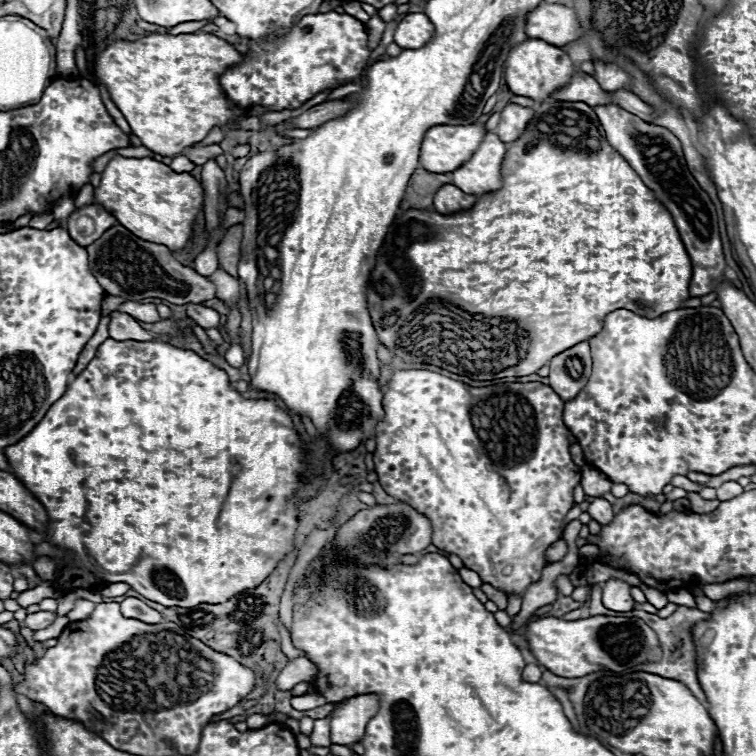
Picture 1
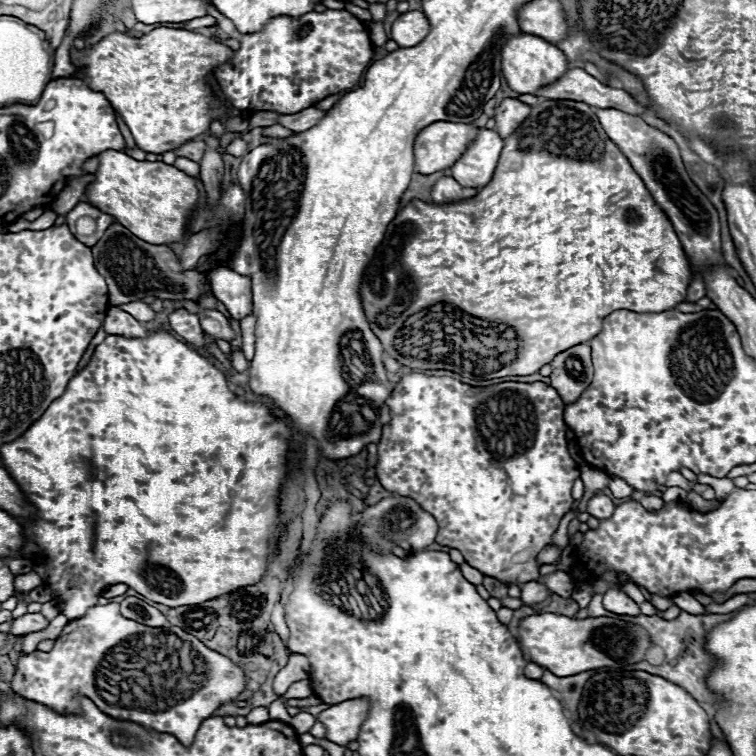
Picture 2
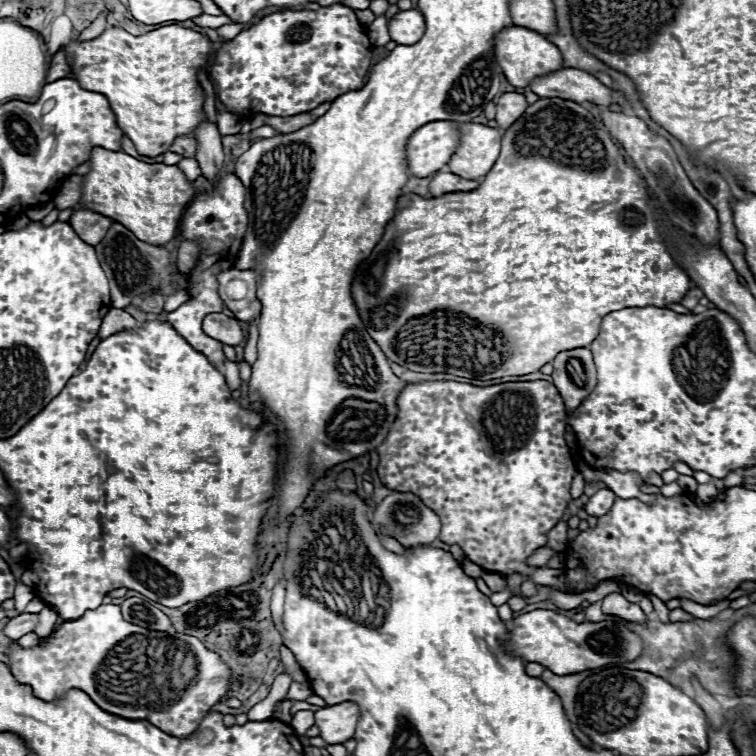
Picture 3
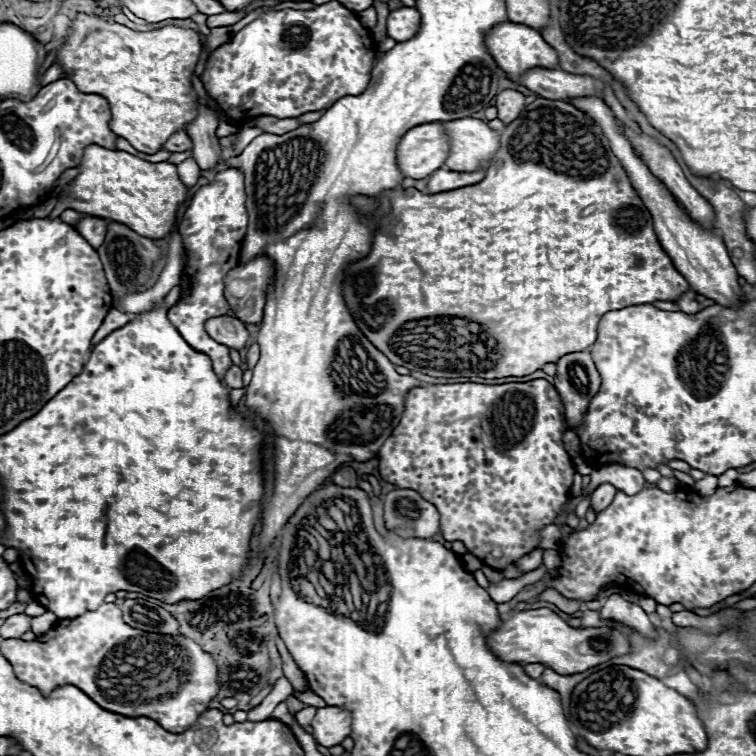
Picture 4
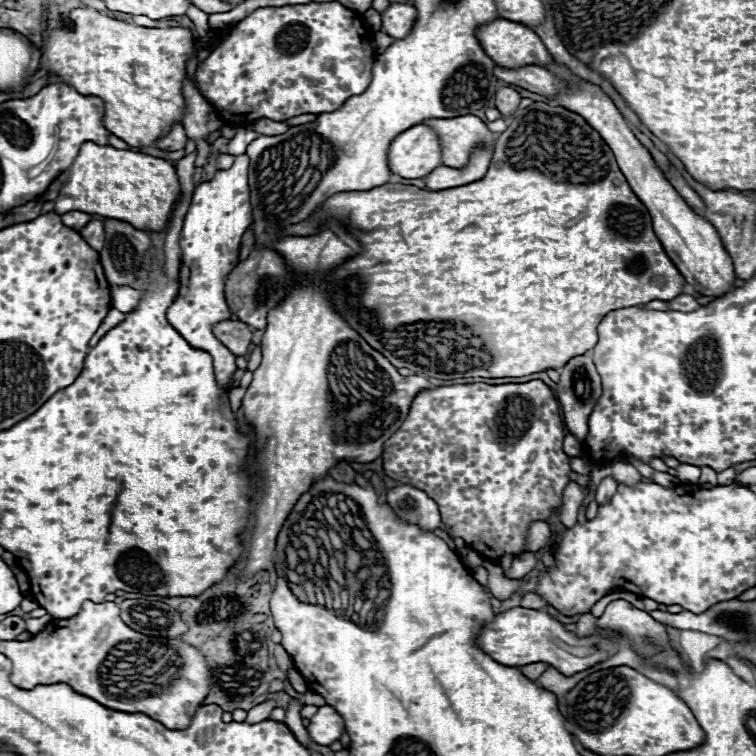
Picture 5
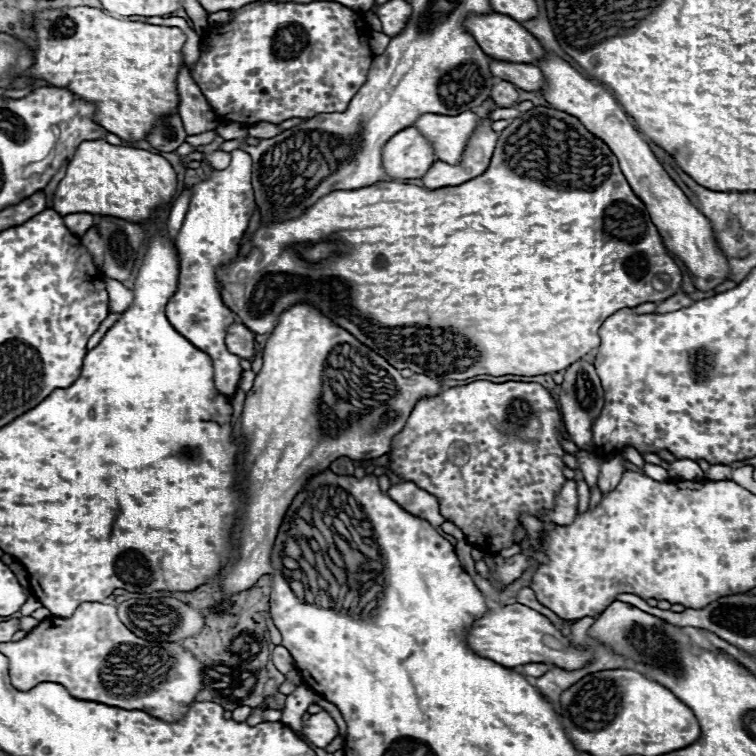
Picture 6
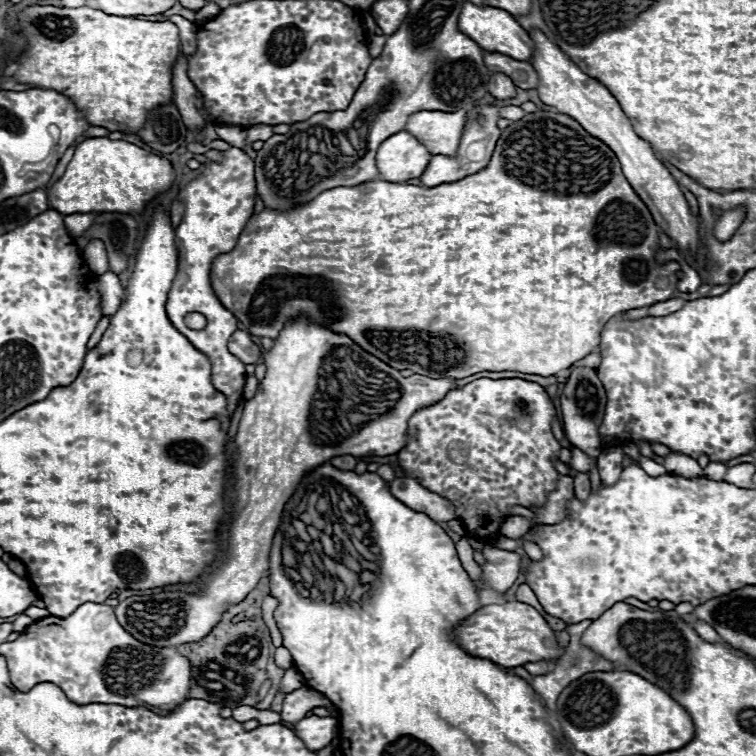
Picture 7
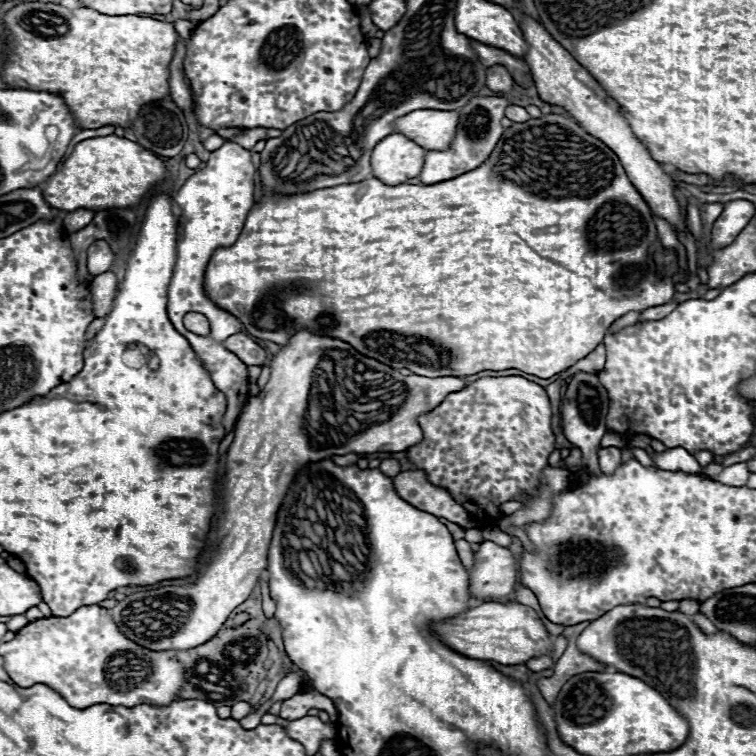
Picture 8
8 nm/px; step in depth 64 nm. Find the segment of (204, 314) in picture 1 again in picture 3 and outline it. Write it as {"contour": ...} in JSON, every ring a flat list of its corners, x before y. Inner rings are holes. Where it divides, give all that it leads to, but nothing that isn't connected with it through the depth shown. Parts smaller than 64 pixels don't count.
{"contour":[[176,290,174,294,166,298,163,309,166,312,171,312,185,303,188,299,189,296,185,290],[214,312,214,314,206,314,202,320,202,328,204,332,222,342,222,344,230,344,230,346,238,346,244,340,244,332,238,324,236,318,228,318,222,312]]}

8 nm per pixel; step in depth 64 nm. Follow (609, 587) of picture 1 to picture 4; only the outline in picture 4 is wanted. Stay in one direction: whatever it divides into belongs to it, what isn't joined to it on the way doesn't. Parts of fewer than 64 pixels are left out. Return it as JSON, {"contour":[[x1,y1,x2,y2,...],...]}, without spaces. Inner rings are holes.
{"contour":[[620,594,608,596,608,600,602,606,600,614,606,620,618,620,618,622,634,628,634,630,638,630,644,636,654,636,656,634,656,628,650,622,648,614,638,604,632,604,628,600,624,600]]}

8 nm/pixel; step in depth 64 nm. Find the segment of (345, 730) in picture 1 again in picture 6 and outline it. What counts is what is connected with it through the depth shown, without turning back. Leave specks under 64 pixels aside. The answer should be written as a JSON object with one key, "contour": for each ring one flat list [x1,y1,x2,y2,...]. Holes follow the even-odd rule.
{"contour":[[326,710,312,714,302,726,304,726,304,736,318,748,326,748,338,736,338,724]]}

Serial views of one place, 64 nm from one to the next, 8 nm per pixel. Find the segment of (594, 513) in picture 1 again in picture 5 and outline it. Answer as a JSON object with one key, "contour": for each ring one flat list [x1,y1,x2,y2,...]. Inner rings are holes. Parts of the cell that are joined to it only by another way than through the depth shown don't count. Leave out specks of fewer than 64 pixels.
{"contour":[[604,478,596,490,596,502,598,504,606,504,606,500,610,500,610,496,614,496,618,484,612,478]]}

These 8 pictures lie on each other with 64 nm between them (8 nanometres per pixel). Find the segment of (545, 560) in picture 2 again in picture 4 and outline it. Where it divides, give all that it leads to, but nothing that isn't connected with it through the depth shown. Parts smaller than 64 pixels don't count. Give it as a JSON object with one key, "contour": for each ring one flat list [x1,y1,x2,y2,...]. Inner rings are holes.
{"contour":[[536,548,534,552,530,552,530,554,522,556,522,558,518,560,516,568,518,568,520,572,530,572,530,570,536,570,536,568,540,568,540,566,542,566,542,556,544,556,544,550]]}

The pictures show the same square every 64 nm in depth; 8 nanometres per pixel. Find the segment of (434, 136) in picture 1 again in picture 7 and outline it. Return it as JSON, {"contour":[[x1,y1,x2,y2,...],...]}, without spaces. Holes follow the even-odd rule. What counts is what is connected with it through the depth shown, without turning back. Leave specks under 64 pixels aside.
{"contour":[[402,130,386,138,376,154,376,164,380,178,386,182,406,182,420,178,430,162,428,148,414,138,410,132]]}

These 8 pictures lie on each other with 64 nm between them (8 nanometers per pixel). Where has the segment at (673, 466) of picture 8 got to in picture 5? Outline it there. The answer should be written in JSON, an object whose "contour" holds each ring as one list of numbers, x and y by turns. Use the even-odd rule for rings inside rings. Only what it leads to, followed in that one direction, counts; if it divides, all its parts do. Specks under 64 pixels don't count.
{"contour":[[680,464,680,466,676,468,676,472,678,472,678,478,680,478,682,482,696,484,698,478,700,478,700,468,698,468,698,466,692,466,692,464]]}

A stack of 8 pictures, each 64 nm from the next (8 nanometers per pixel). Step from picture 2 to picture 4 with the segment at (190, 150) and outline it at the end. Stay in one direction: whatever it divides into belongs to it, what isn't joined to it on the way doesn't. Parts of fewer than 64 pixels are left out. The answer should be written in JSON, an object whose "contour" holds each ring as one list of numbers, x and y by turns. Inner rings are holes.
{"contour":[[180,130,162,148,168,152,186,152,186,150,192,150,192,140,188,138,188,134,184,130]]}

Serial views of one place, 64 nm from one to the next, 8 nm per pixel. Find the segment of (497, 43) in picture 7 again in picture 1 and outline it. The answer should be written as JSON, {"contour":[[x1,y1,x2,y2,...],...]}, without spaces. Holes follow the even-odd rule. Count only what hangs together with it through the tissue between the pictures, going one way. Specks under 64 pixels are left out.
{"contour":[[532,38,514,46,504,66,504,78,506,78,508,88,516,96,526,96,538,102,550,98,558,88,562,88,562,84,568,84,574,72,576,72,576,66,572,64,570,56,562,48,552,46,544,40,532,40]]}

